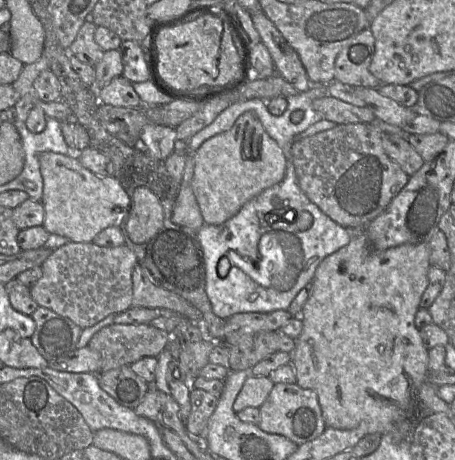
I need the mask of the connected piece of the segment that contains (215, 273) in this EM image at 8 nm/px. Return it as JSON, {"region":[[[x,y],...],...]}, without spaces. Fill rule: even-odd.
{"region":[[[269,190],[248,201],[223,224],[204,224],[197,231],[205,265],[205,291],[214,314],[222,319],[237,313],[288,310],[300,290],[310,285],[323,259],[351,240],[352,229],[337,224],[320,209],[305,210],[312,215],[312,224],[305,230],[288,223],[295,219],[293,210],[277,209],[276,214],[268,214]]]}

